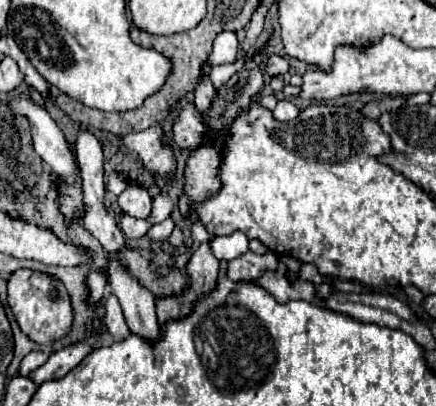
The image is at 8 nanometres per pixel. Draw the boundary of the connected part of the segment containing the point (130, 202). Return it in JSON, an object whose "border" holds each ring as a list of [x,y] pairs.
{"border":[[[130,183],[118,195],[118,205],[126,215],[146,219],[150,215],[150,209],[152,209],[152,199],[150,199],[150,195],[148,195],[148,191],[144,187]]]}

